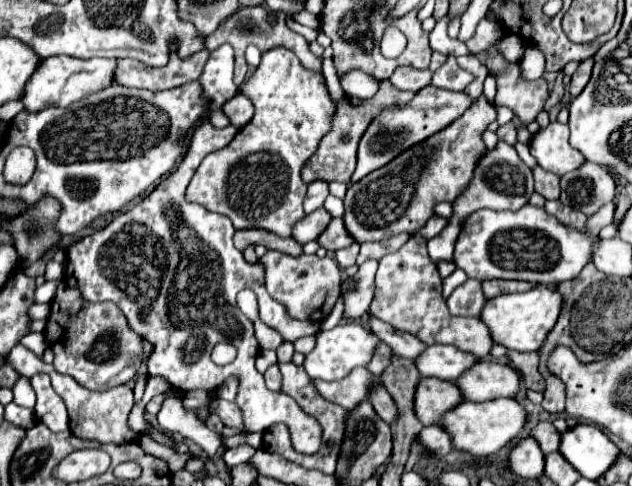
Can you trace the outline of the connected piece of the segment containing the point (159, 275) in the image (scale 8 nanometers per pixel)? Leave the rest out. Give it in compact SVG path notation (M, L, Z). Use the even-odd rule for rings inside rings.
M203 122L201 126L197 126L191 136L191 144L189 144L185 158L181 160L181 164L171 172L171 176L165 182L161 182L145 200L135 204L129 212L119 214L109 226L95 232L93 236L81 238L75 246L71 246L67 250L65 282L73 286L73 276L75 276L79 290L83 292L83 296L89 302L103 302L103 300L115 302L125 312L129 326L137 334L141 334L145 340L153 342L155 348L147 362L151 376L163 376L165 380L169 380L171 386L181 388L185 392L195 390L195 388L205 388L207 392L213 392L215 388L221 386L223 380L235 376L239 380L239 392L237 392L235 404L243 410L245 428L249 432L263 432L275 422L285 422L291 430L293 446L303 454L313 454L313 452L317 452L319 442L321 442L321 426L315 422L315 418L305 414L291 396L275 394L265 386L263 374L257 372L257 368L255 368L255 360L257 360L257 354L261 348L253 334L253 324L241 314L241 310L235 302L237 292L243 288L251 288L259 300L261 320L265 324L269 324L271 328L275 328L289 342L295 342L303 336L315 334L319 330L319 324L293 320L287 314L287 308L281 302L275 302L267 294L267 290L263 286L263 264L259 260L255 264L249 264L243 258L243 252L239 252L233 246L235 226L227 216L209 212L207 208L185 200L185 188L189 186L201 160L209 152L225 148L233 140L235 132L237 132L235 126L215 128L209 122ZM217 342L229 342L237 348L237 358L231 364L217 366L211 360L211 350Z

